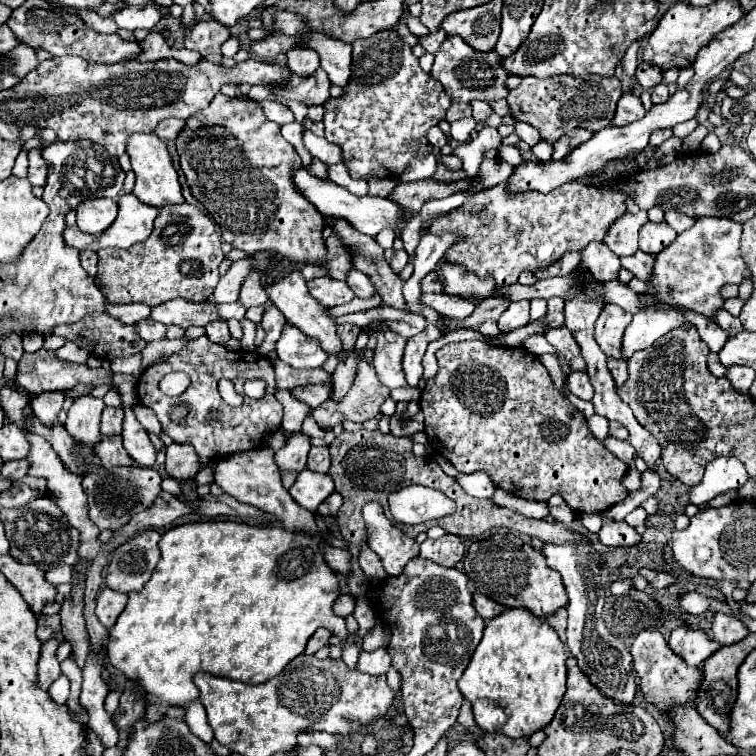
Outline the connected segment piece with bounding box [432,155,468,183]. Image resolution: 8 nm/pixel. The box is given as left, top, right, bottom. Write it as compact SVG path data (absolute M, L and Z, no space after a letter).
M440 155L436 157L436 163L438 163L438 169L436 169L436 173L432 175L434 181L438 181L438 183L458 183L458 181L468 179L468 175L466 175L462 169L460 169L460 171L452 171L452 169L448 169L448 167L442 163Z

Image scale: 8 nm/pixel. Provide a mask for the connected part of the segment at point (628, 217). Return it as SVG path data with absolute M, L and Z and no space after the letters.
M640 211L636 215L624 213L610 225L604 237L604 245L608 245L618 257L626 257L638 251L638 231L649 221L647 211Z

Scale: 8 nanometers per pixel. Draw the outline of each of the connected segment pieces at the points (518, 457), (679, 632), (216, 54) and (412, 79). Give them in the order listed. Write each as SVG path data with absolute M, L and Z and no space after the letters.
M460 341L460 343L448 343L444 345L442 349L436 351L436 361L438 361L438 373L426 381L426 389L422 391L420 395L420 409L424 413L424 433L428 435L428 445L444 455L458 471L462 473L472 473L472 471L486 471L492 481L516 495L516 497L522 497L522 499L532 499L532 501L548 501L554 493L560 493L564 497L564 501L576 511L576 513L602 513L606 509L610 509L612 505L620 503L622 499L628 497L628 489L622 485L622 477L626 475L628 467L616 457L612 455L604 445L600 445L592 431L588 429L588 423L586 423L586 417L554 387L546 367L540 363L540 359L532 353L528 353L526 349L522 347L496 347L496 345L488 345L486 341Z
M676 627L670 633L670 649L678 653L688 665L702 665L712 653L722 647L714 639L708 637L706 631L702 629L692 629L692 627Z
M196 21L186 37L184 37L184 47L198 51L204 59L222 65L222 43L230 37L230 29L218 21Z
M386 29L374 33L368 39L358 39L352 43L352 77L344 95L340 99L326 101L324 127L326 139L340 145L344 153L344 165L348 167L354 179L370 179L370 177L398 177L408 161L426 157L432 151L432 145L426 139L426 131L440 123L450 107L450 97L446 97L442 85L434 81L428 73L424 73L418 65L418 59L412 53L412 47L400 39L396 29Z

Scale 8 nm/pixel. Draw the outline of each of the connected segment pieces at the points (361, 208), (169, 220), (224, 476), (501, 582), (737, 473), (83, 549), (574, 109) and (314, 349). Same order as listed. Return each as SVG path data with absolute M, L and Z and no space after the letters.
M306 169L294 171L294 183L304 193L304 197L322 213L336 219L346 219L354 229L376 237L384 227L390 227L392 231L402 231L404 225L404 209L390 201L388 197L356 197L348 189L332 183L312 177Z
M168 205L160 209L150 237L130 249L98 251L96 285L112 303L162 305L184 297L188 301L208 301L218 283L218 267L224 259L220 235L210 217L196 205Z
M258 447L258 449L250 449L250 453L236 453L234 457L224 457L214 467L214 483L218 483L224 489L224 493L236 497L238 501L250 503L266 513L276 515L282 521L284 529L310 531L310 533L316 533L318 529L314 521L314 513L302 509L282 487L278 465L274 465L274 451L270 447Z
M506 533L472 543L462 559L462 565L476 593L482 593L506 607L526 607L534 615L546 617L566 607L568 595L562 585L562 575L550 569L544 559L546 557L542 557L542 553L536 551L528 539L516 533Z
M718 457L706 465L704 479L696 487L690 487L690 501L702 505L724 491L742 487L748 479L750 475L746 473L746 467L736 457Z
M26 431L26 435L28 435L28 439L32 441L32 449L30 449L30 453L28 453L28 461L30 461L30 475L34 475L34 477L44 477L46 481L48 481L48 495L52 497L52 501L66 513L66 517L68 517L68 521L70 521L70 525L74 525L78 531L80 531L80 547L78 547L78 559L82 561L82 559L88 559L88 561L94 561L94 557L98 555L98 551L100 551L100 547L102 547L102 543L98 541L98 533L100 533L100 529L88 519L88 509L86 509L86 493L84 493L84 489L82 489L82 479L78 477L78 475L74 475L74 473L70 473L64 465L62 465L62 461L60 461L60 457L54 453L54 449L50 447L50 443L48 441L44 441L44 437L40 437L40 435L32 435L32 433L28 433Z
M558 75L548 79L524 77L520 87L508 93L508 105L514 119L536 127L542 139L554 143L564 133L576 127L590 129L592 133L608 127L614 119L620 95L622 95L620 81L616 77L598 77L598 75L586 75L580 79L572 75Z
M286 323L286 329L276 343L276 355L294 369L312 369L314 365L322 365L328 359L314 337L308 337L290 323Z

